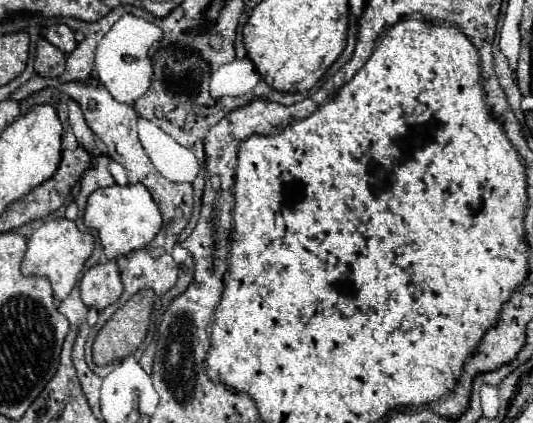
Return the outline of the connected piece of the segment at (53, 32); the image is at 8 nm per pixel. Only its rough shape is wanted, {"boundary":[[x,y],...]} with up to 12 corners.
{"boundary":[[53,24],[45,38],[61,52],[71,54],[77,46],[73,30]]}

